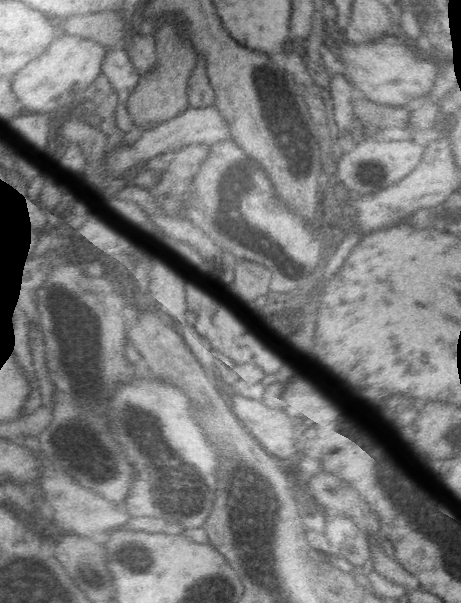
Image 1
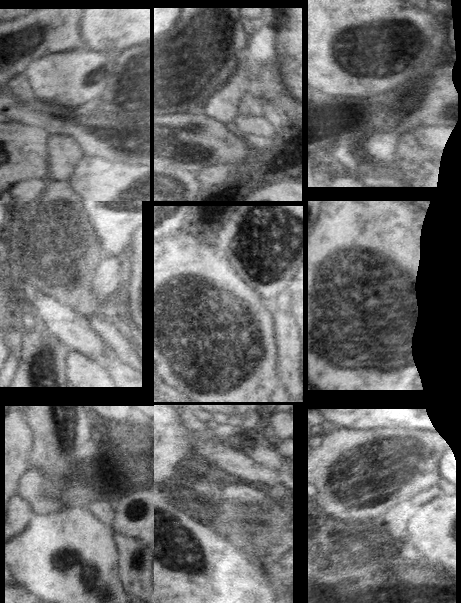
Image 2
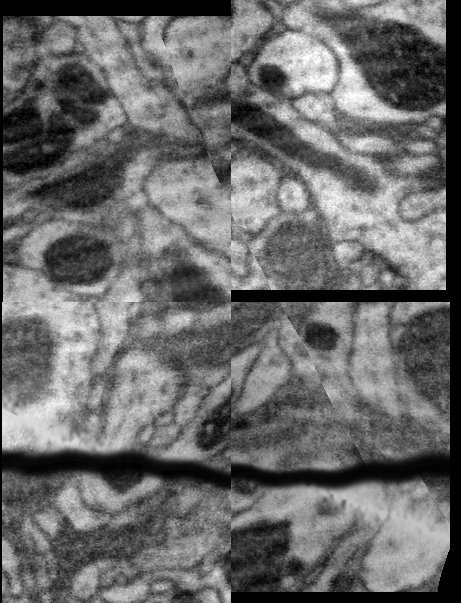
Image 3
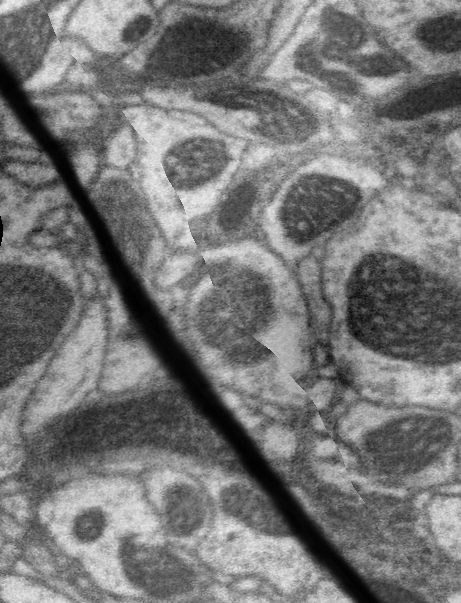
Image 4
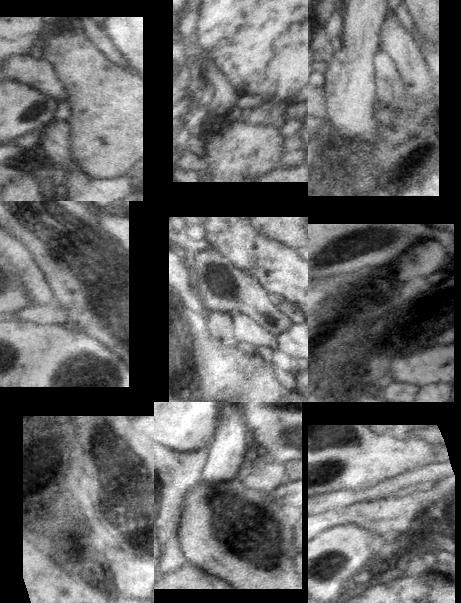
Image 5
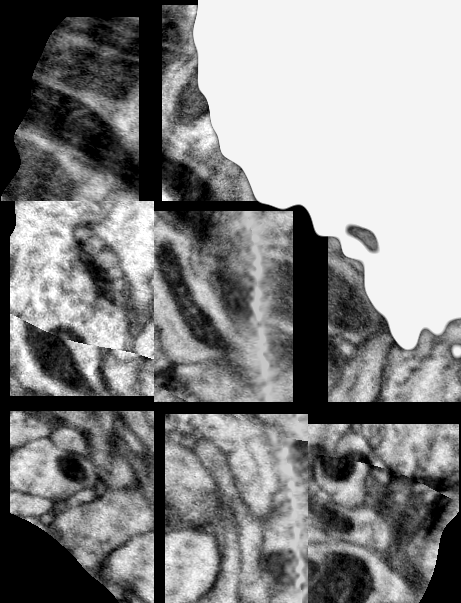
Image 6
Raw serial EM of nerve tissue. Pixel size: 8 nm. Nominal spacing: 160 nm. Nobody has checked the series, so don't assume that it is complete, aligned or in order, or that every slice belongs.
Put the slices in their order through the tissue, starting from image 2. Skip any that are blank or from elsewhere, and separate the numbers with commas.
2, 4, 3, 6, 5, 1

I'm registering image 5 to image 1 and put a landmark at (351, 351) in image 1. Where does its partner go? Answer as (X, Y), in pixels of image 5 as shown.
(258, 54)

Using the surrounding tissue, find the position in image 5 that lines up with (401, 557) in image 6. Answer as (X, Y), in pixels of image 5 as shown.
(417, 489)

